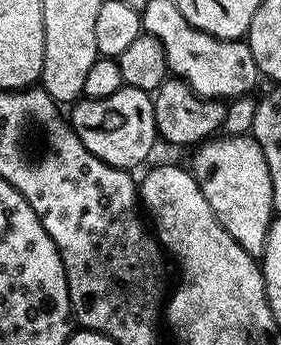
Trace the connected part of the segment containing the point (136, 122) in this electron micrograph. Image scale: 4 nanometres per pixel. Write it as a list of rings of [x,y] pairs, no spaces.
[[[123,85],[120,90],[113,92],[113,96],[107,96],[101,100],[83,98],[76,101],[70,107],[70,110],[72,110],[71,118],[69,114],[69,125],[81,140],[81,144],[85,144],[85,148],[89,148],[89,152],[93,152],[93,156],[105,160],[105,164],[113,164],[122,170],[134,171],[135,166],[141,165],[150,156],[151,149],[154,148],[155,142],[157,143],[155,117],[153,116],[151,100],[152,95],[148,91]]]

